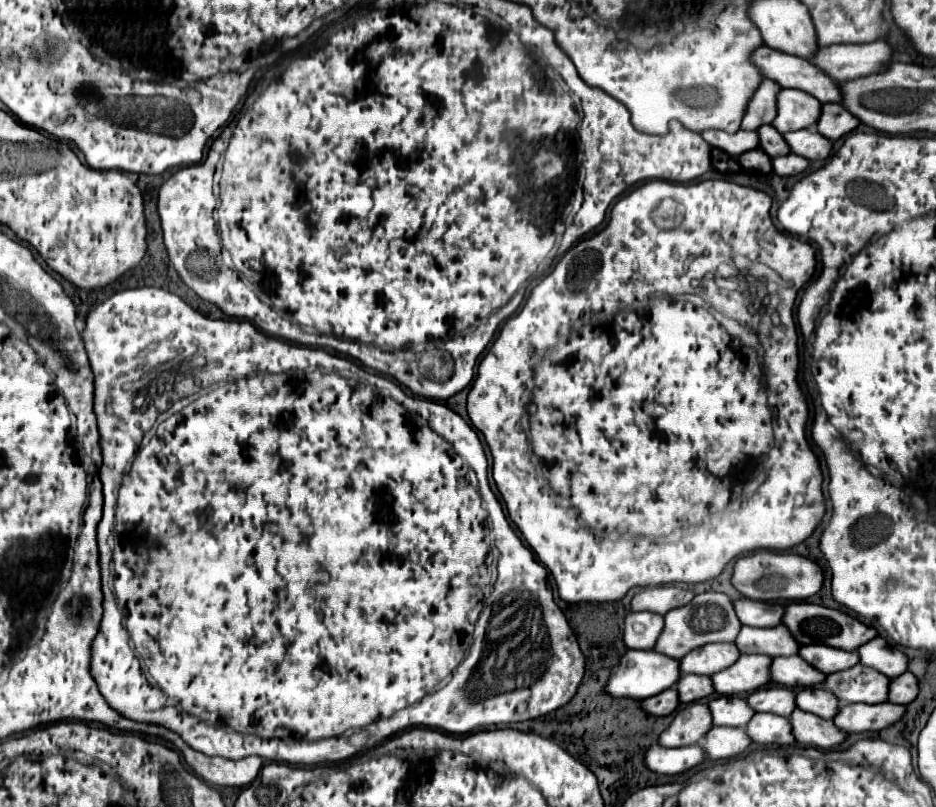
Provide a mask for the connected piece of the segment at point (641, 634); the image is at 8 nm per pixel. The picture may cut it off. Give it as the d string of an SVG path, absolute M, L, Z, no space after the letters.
M628 613L624 619L624 643L628 649L652 649L662 627L664 617L658 613Z

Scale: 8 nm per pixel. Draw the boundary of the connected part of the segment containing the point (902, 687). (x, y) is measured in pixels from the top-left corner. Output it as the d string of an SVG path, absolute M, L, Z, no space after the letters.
M906 671L896 679L890 679L890 691L888 691L888 701L898 703L898 705L908 705L914 701L918 695L918 683L916 677Z

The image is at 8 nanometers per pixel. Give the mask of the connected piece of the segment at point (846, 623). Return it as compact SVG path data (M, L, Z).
M788 603L784 607L784 617L782 625L792 633L792 637L800 645L810 645L810 643L822 643L828 647L844 649L844 651L856 651L862 643L870 641L876 637L876 631L872 627L866 627L858 619L840 613L836 609L828 609L822 605L812 605L812 603Z

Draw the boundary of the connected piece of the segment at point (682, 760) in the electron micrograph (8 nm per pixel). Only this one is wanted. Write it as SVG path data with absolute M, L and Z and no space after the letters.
M652 745L644 753L646 769L660 773L660 775L676 775L682 771L688 771L694 765L702 763L702 759L704 755L698 745L678 747L678 749L666 749L660 745Z

